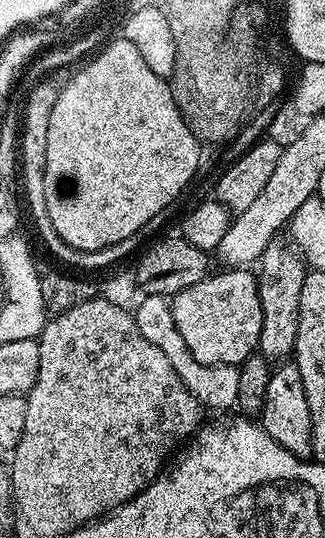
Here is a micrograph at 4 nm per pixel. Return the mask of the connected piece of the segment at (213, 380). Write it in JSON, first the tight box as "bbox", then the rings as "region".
{"bbox":[132,294,239,411],"region":[[[147,294],[140,300],[142,302],[138,304],[137,310],[132,311],[139,332],[143,332],[143,336],[147,336],[147,340],[151,340],[151,344],[155,344],[155,348],[159,348],[159,352],[163,352],[167,360],[171,360],[171,368],[175,368],[179,380],[183,380],[183,384],[196,396],[202,407],[209,409],[210,406],[213,410],[232,411],[239,396],[238,367],[199,364],[199,360],[195,360],[195,356],[191,354],[191,348],[187,348],[183,336],[179,334],[179,328],[175,328],[170,299],[163,294]]]}

